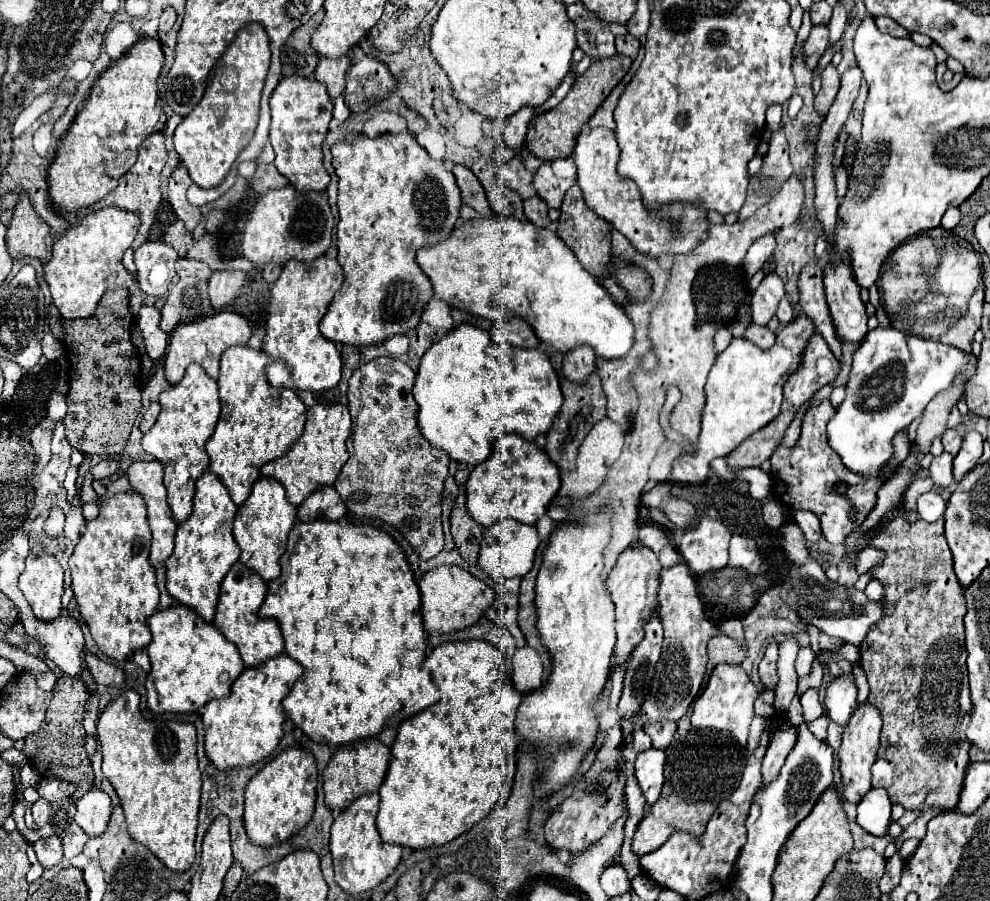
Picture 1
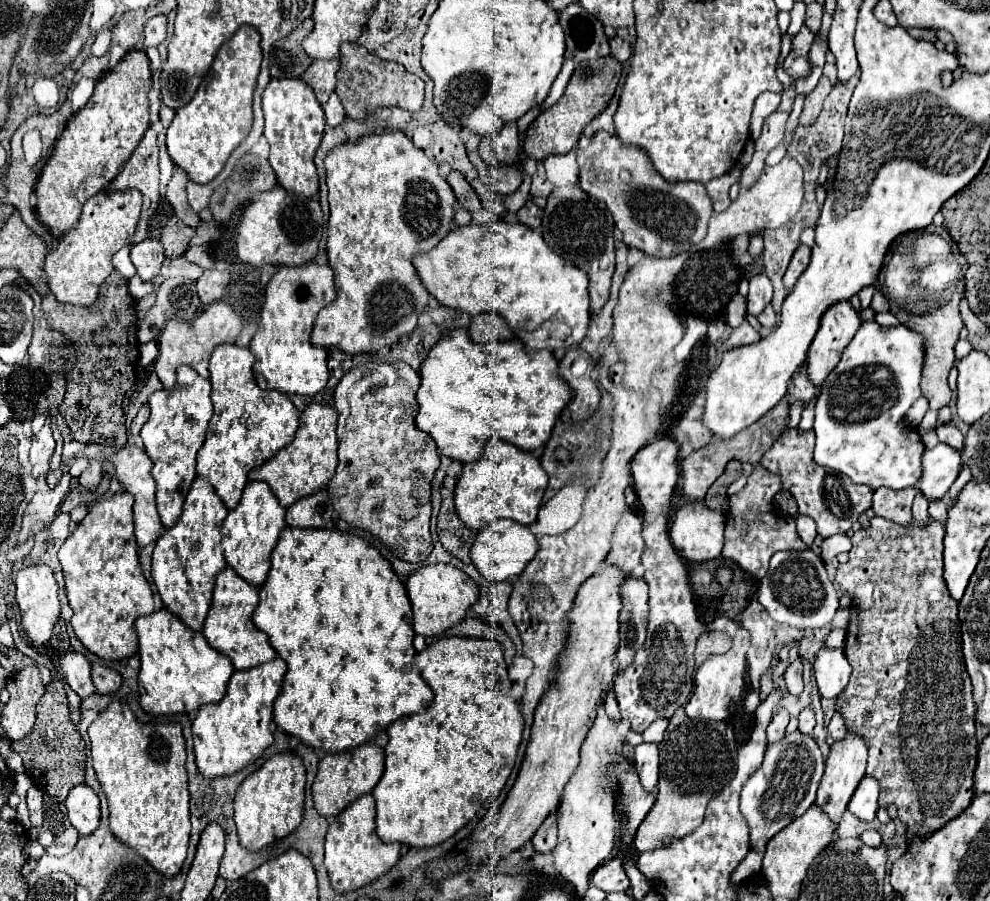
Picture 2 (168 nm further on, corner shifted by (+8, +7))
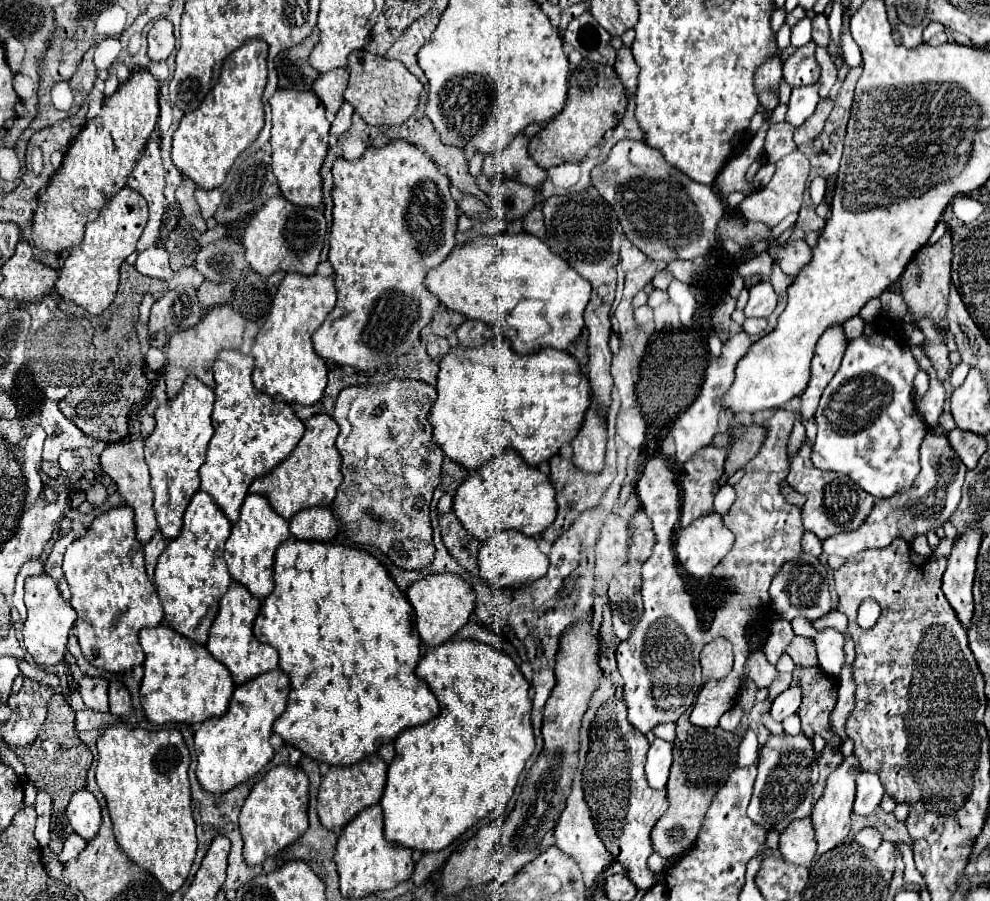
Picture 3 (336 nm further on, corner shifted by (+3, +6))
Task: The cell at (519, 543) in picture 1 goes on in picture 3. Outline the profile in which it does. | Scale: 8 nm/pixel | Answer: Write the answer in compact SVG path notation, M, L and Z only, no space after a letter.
M505 530L493 536L479 550L479 574L491 588L497 588L497 590L531 584L543 578L547 574L547 568L549 568L549 560L539 550L535 538L523 536L521 532L515 532L515 530Z

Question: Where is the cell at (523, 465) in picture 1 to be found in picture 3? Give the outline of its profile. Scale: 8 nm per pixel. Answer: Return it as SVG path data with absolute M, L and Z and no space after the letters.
M509 450L479 470L469 472L467 480L457 488L453 510L463 528L479 542L485 542L503 530L517 530L525 536L541 534L555 520L557 502L549 478L529 468L519 454Z

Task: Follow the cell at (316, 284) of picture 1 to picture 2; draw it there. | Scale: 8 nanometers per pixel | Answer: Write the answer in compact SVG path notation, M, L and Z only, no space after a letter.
M314 261L292 267L280 265L276 275L266 285L266 301L260 315L260 325L250 341L250 351L256 355L254 377L260 389L276 389L282 393L316 395L328 383L328 353L324 347L310 343L314 319L322 307L336 297L334 273L328 265Z

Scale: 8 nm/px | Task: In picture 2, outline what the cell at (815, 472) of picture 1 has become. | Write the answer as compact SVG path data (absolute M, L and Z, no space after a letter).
M788 427L782 437L774 441L774 445L764 453L762 465L776 473L782 481L782 489L790 491L798 503L798 513L810 515L818 525L818 535L832 537L844 531L850 531L852 525L860 519L860 515L872 505L872 489L852 483L846 475L822 467L812 459L814 453L814 431L802 431L798 427Z

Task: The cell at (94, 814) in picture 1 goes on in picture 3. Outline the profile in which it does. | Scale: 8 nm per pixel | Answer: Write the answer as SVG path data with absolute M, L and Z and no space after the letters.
M79 790L71 798L67 810L65 810L65 814L67 814L73 830L81 838L91 840L101 826L101 808L99 808L97 798L89 790Z

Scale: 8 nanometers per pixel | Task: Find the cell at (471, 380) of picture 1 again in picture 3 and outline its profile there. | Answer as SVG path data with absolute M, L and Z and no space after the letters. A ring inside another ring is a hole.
M493 342L481 348L459 348L443 356L437 374L437 402L429 414L433 424L433 442L459 466L467 470L477 470L487 460L499 456L505 450L515 450L533 468L541 462L549 462L565 442L571 442L583 424L585 412L591 404L589 380L581 374L579 362L563 350L541 348L535 354L519 356L513 352L511 344ZM567 376L579 376L575 386L567 384Z

